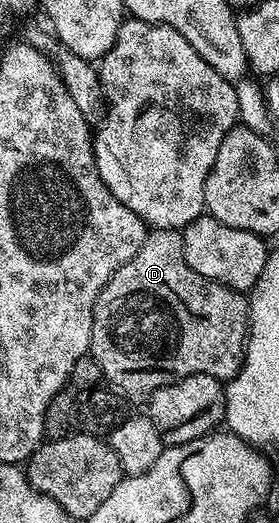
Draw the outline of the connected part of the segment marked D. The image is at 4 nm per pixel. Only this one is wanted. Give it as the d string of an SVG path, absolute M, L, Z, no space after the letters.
M156 228L147 231L140 250L100 290L94 303L89 355L123 397L149 398L156 390L192 374L233 380L246 358L249 334L249 299L196 274L184 258L179 229Z

